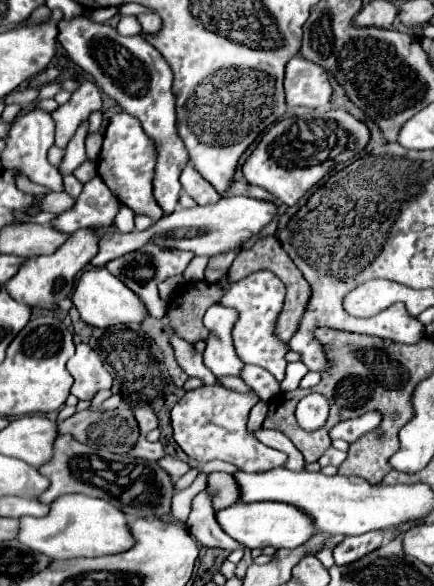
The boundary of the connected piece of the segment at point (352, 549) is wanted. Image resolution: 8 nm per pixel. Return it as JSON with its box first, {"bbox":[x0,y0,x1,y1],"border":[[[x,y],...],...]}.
{"bbox":[334,531,384,565],"border":[[[370,531],[358,537],[346,537],[338,547],[334,547],[334,559],[336,563],[348,565],[358,561],[360,557],[372,553],[374,549],[378,549],[382,545],[382,533],[384,531]]]}

